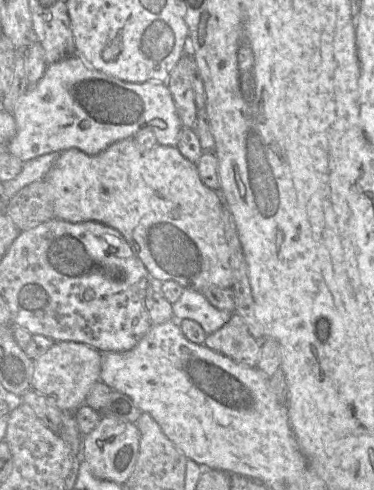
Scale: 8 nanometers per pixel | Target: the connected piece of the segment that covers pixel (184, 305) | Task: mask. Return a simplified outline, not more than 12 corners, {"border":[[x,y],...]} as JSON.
{"border":[[183,289],[174,320],[194,320],[207,335],[231,312],[215,308],[200,291]]}

